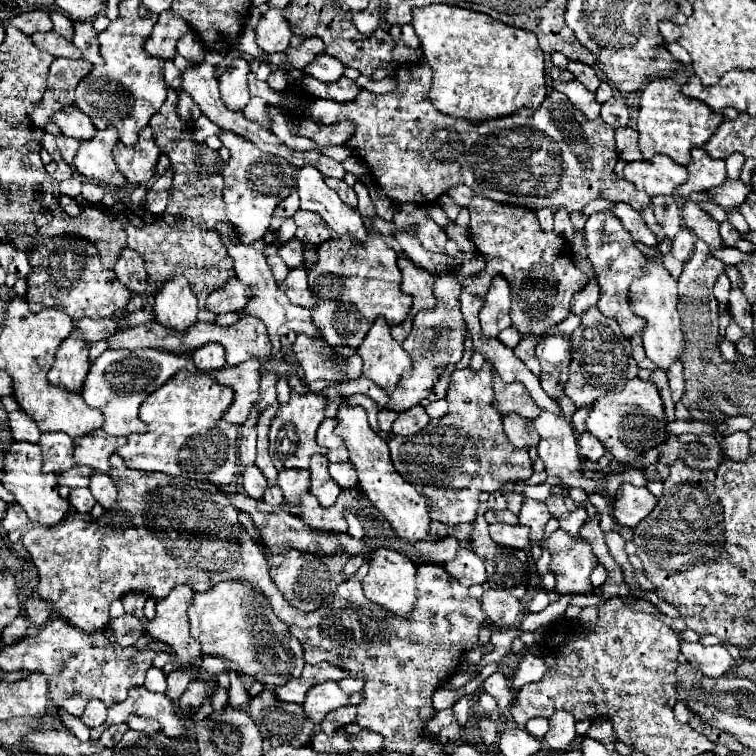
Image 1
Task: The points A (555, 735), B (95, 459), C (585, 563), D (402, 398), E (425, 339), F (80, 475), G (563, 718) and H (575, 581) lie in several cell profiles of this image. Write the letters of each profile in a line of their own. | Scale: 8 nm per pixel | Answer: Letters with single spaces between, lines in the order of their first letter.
A G
B
C H
D E
F

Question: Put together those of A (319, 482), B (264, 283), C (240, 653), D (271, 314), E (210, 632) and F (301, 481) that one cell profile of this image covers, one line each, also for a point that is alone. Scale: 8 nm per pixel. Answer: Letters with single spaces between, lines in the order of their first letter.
A
B D
C E
F

